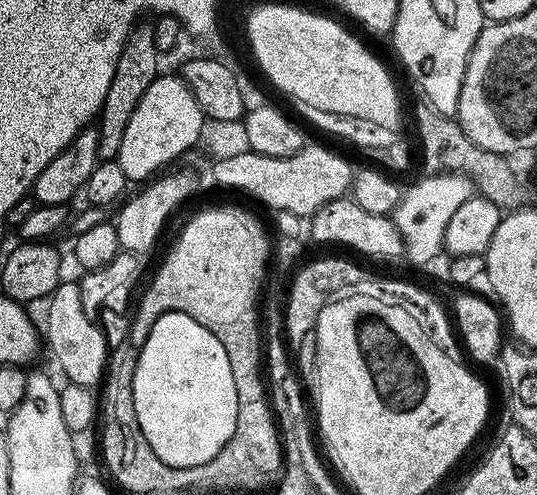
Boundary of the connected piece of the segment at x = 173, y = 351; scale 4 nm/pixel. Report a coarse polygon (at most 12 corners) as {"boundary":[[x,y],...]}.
{"boundary":[[158,317],[133,413],[166,465],[210,462],[238,421],[222,341]]}

